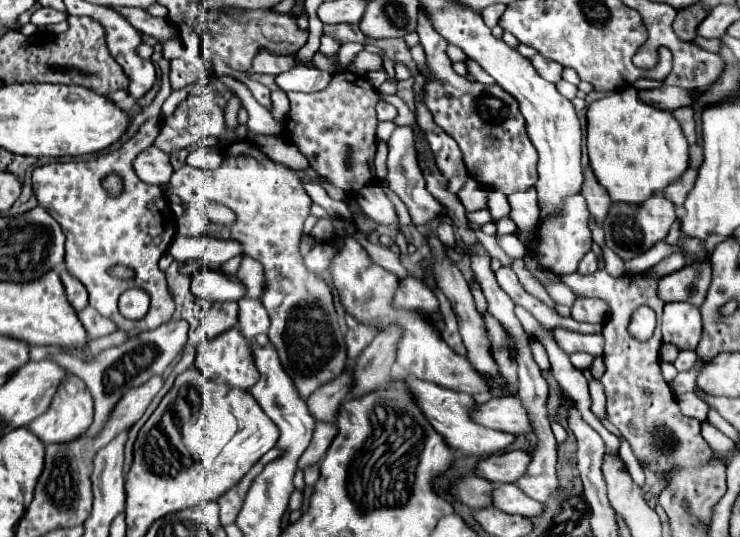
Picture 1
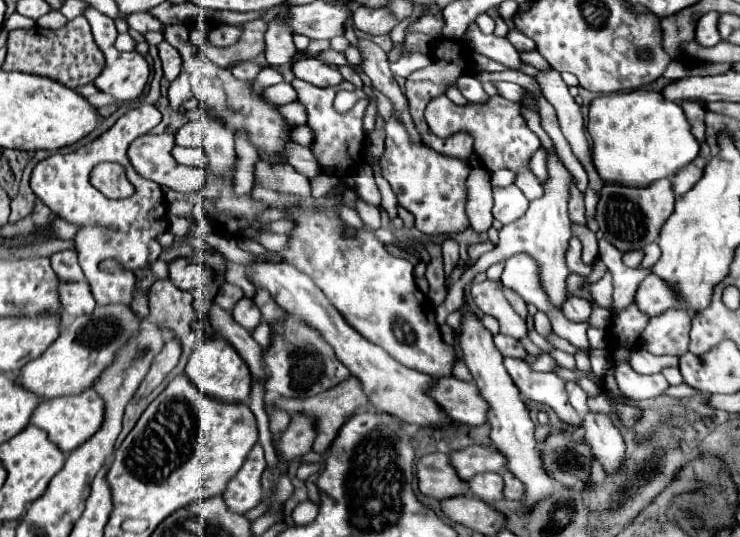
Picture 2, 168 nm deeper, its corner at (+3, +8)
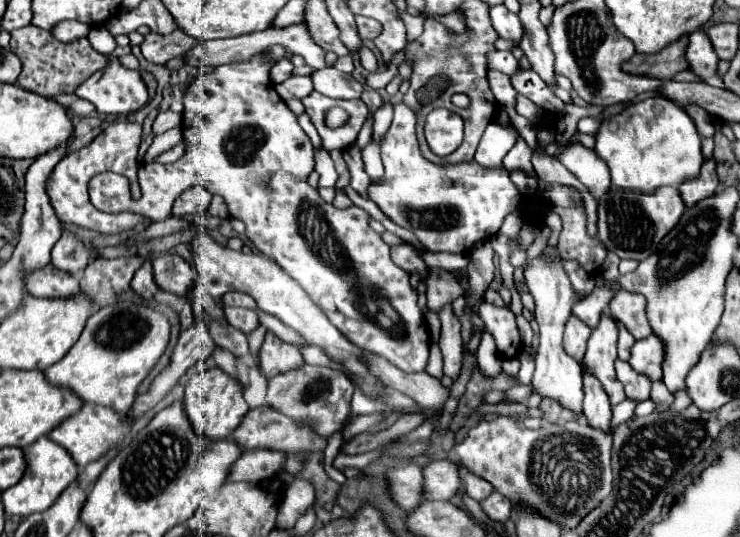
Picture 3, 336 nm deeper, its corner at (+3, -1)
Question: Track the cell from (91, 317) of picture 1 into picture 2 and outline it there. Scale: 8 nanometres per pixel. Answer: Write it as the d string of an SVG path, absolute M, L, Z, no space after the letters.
M58 282L58 300L62 310L72 316L82 316L96 308L96 300L88 288L88 282Z

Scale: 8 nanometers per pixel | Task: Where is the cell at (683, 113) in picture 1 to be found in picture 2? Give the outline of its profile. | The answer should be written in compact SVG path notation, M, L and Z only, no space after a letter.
M682 102L680 104L682 110L686 112L690 124L692 124L692 134L696 136L698 142L704 142L704 132L706 132L706 126L704 126L704 106L700 102Z

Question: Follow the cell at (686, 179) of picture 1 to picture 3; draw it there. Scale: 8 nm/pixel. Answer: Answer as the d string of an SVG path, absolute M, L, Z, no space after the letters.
M706 159L702 169L700 169L700 175L694 177L692 181L684 181L684 185L680 185L678 189L680 189L680 195L682 195L684 203L686 203L686 207L692 207L700 199L706 199L706 197L714 195L716 189L718 189L716 161Z

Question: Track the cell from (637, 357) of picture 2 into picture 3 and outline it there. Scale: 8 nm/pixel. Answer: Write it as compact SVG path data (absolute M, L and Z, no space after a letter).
M616 361L616 375L622 381L626 395L636 399L636 401L644 401L650 397L650 389L652 389L652 381L648 381L648 377L644 377L642 373L636 373L630 363L624 361Z

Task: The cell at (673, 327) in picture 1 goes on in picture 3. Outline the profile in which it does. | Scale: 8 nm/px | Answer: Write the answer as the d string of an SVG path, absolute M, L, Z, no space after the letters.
M650 335L634 343L632 357L628 361L638 373L648 375L652 381L662 379L662 365L664 365L664 343L660 337Z

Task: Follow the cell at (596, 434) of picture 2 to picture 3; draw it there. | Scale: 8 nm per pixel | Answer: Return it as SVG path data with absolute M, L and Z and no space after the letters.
M584 375L584 405L582 413L586 417L586 423L600 431L610 431L612 421L612 407L608 401L608 395L604 393L598 379Z

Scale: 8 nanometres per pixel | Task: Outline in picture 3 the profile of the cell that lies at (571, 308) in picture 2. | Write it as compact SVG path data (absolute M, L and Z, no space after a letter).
M570 317L566 323L566 331L564 331L564 349L570 357L574 357L576 361L584 359L586 353L586 345L588 345L588 337L590 337L590 327L584 325L578 317Z

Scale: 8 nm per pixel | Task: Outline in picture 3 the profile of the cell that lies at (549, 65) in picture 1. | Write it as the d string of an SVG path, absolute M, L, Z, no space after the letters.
M498 5L490 9L490 17L492 17L492 25L496 33L502 39L510 39L516 45L520 43L520 37L524 35L524 25L520 25L518 14L510 13L504 5Z

